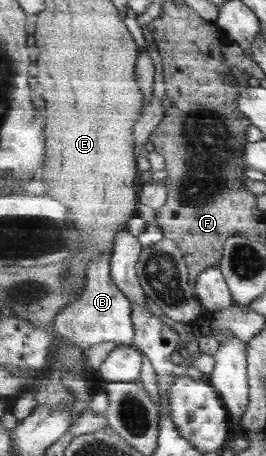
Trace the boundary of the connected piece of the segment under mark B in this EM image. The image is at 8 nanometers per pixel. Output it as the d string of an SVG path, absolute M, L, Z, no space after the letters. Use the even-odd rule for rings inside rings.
M103 254L91 262L87 285L79 299L72 302L55 318L54 329L66 339L78 343L84 350L100 342L115 342L118 346L132 346L135 341L135 322L131 300L116 286L111 275L111 254Z

